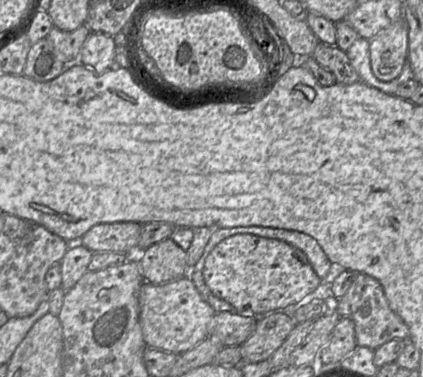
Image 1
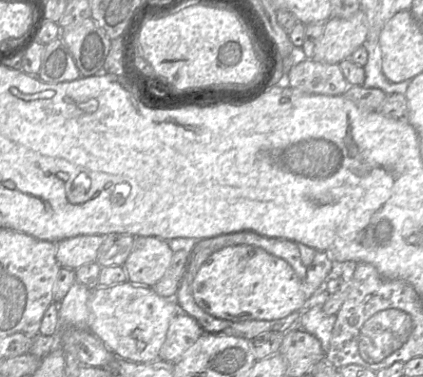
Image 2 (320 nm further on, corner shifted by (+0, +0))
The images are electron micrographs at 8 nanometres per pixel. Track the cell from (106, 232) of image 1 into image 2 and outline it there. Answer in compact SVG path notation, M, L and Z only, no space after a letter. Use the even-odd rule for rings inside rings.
M80 235L57 242L57 262L61 268L75 271L84 264L96 261L102 241L101 235Z

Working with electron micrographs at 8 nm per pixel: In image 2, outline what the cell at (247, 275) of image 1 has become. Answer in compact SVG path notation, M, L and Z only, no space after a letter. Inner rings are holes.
M233 245L211 254L202 264L192 283L192 293L196 304L213 317L239 322L245 320L277 320L307 307L308 299L320 287L324 287L333 260L324 252L317 251L312 263L307 267L306 277L300 279L284 259L274 256L264 249L251 245Z

